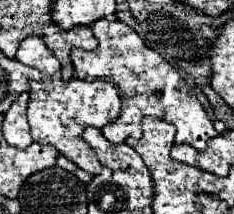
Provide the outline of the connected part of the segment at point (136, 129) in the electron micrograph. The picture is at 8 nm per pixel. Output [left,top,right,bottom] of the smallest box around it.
[71,18,217,150]

